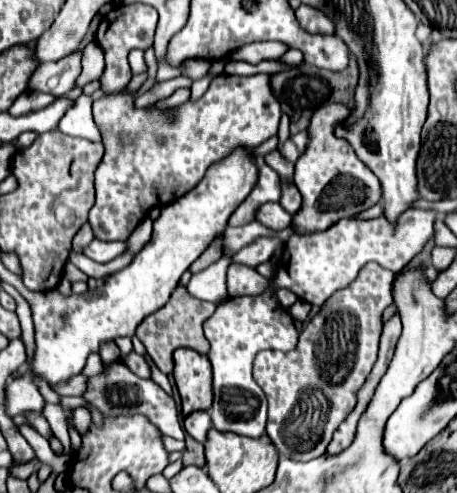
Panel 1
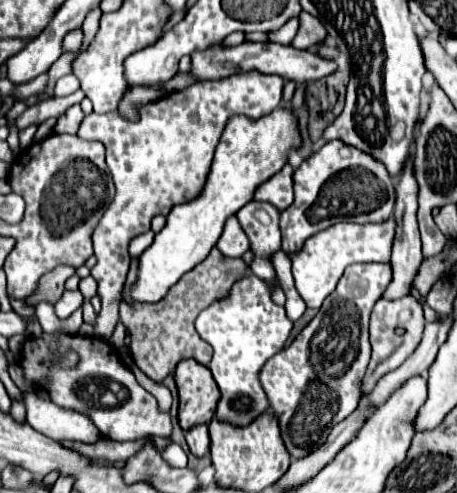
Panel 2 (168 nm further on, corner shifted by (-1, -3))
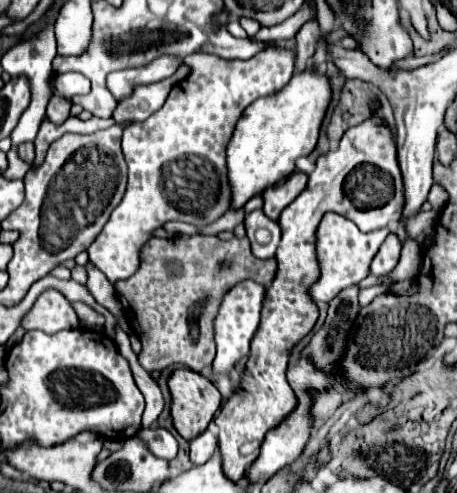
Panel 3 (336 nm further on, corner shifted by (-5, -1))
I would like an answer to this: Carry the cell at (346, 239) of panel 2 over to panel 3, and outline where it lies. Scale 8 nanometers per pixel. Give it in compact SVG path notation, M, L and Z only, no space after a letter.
M326 214L318 226L316 232L316 258L320 266L318 280L308 288L308 294L314 302L330 302L338 292L342 292L346 286L358 284L368 276L368 268L372 258L376 256L378 248L390 234L388 228L374 230L374 232L360 232L354 222L340 214Z

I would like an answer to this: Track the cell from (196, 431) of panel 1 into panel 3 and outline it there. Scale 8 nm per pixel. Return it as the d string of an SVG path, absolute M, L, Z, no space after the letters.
M206 430L202 432L200 436L196 436L194 440L190 440L190 460L192 464L204 464L212 452L218 448L218 440L216 440L216 434L212 430Z

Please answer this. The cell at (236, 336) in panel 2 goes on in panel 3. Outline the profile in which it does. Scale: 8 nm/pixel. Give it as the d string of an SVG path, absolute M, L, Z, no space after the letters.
M252 280L238 282L236 286L232 286L232 290L228 290L224 294L220 310L214 318L214 340L218 346L218 354L214 358L212 370L218 378L222 378L222 376L232 378L232 374L236 370L236 362L248 358L250 342L260 326L260 312L262 312L264 294L266 294L266 288L260 286L258 282L252 282Z

